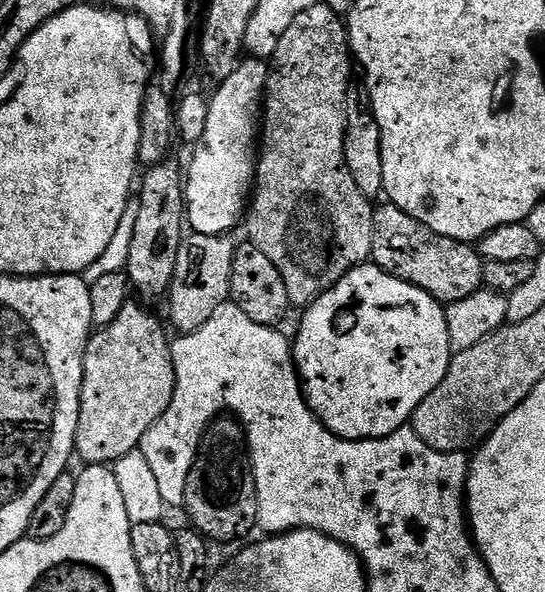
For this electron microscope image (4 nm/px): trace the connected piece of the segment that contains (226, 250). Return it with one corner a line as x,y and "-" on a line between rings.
195,234
185,235
182,246
178,250
178,266
174,270
172,286
168,289
166,303
168,303
168,312
172,315
172,324
180,334
196,332
206,323
222,306
230,296
230,278
232,277
232,267
236,257
237,241
232,241
231,235
226,236
198,236

